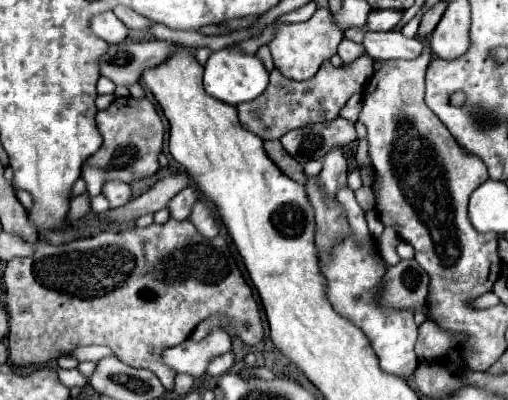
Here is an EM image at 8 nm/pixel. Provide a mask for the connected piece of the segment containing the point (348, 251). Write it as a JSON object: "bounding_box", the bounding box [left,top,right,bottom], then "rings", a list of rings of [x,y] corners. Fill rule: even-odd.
{"bounding_box":[320,186,418,378],"rings":[[[342,186],[342,188],[338,188],[336,198],[346,208],[346,218],[350,220],[354,240],[346,240],[346,244],[338,244],[338,252],[334,252],[334,260],[330,260],[328,266],[320,266],[322,274],[328,280],[328,298],[332,300],[334,308],[342,316],[350,318],[368,336],[376,356],[380,358],[380,368],[388,374],[408,378],[418,368],[418,358],[414,352],[418,326],[414,322],[412,312],[382,312],[382,308],[378,308],[378,304],[374,304],[374,300],[376,300],[374,292],[380,286],[382,276],[386,274],[386,268],[382,266],[380,258],[374,256],[372,236],[368,232],[364,212],[354,198],[354,192],[348,186],[346,188]],[[356,242],[362,248],[356,248]]]}

